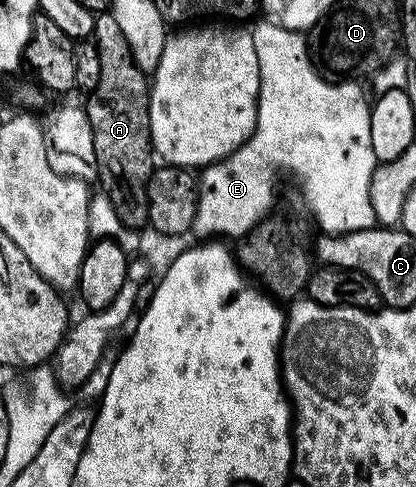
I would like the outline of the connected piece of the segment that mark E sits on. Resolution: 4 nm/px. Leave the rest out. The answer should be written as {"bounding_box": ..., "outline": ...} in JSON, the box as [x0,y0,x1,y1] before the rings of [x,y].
{"bounding_box":[193,20,379,240],"outline":[[[270,20],[252,27],[251,33],[255,40],[255,52],[259,56],[261,77],[257,126],[253,129],[253,135],[236,152],[200,171],[193,230],[201,233],[205,240],[240,239],[248,234],[272,211],[269,209],[273,206],[273,181],[280,170],[294,174],[301,181],[301,194],[324,233],[350,234],[353,230],[370,229],[375,219],[369,189],[379,163],[371,148],[371,106],[368,101],[365,103],[364,92],[356,86],[356,81],[332,82],[322,77],[309,61],[306,39],[298,31],[288,30]]]}

